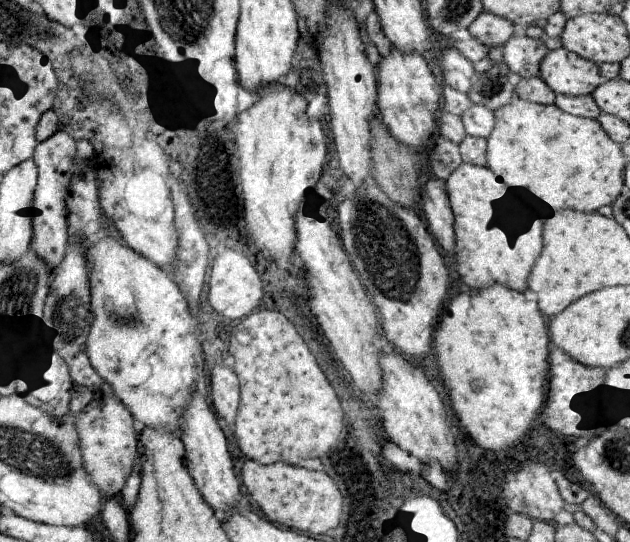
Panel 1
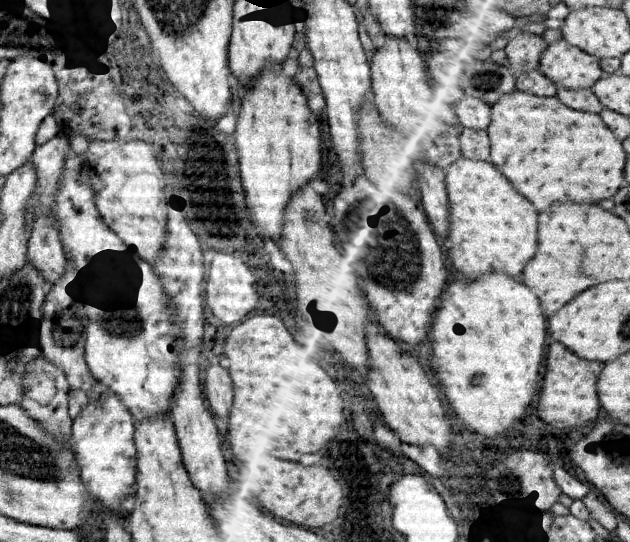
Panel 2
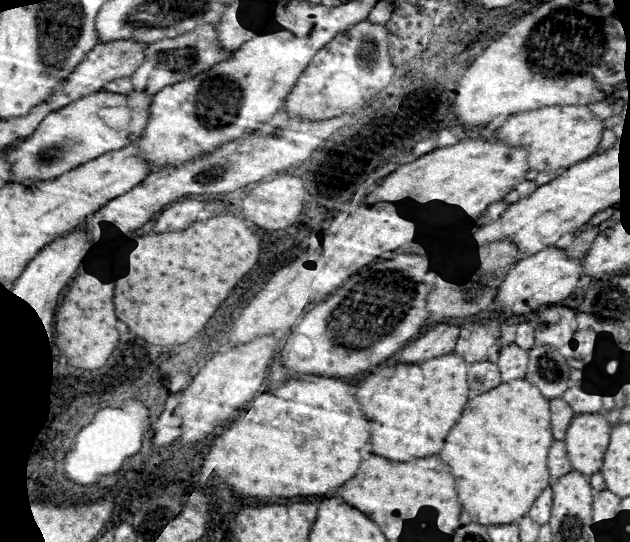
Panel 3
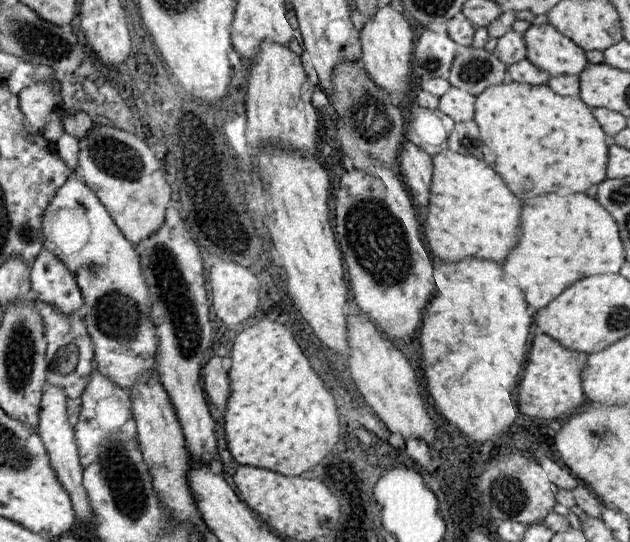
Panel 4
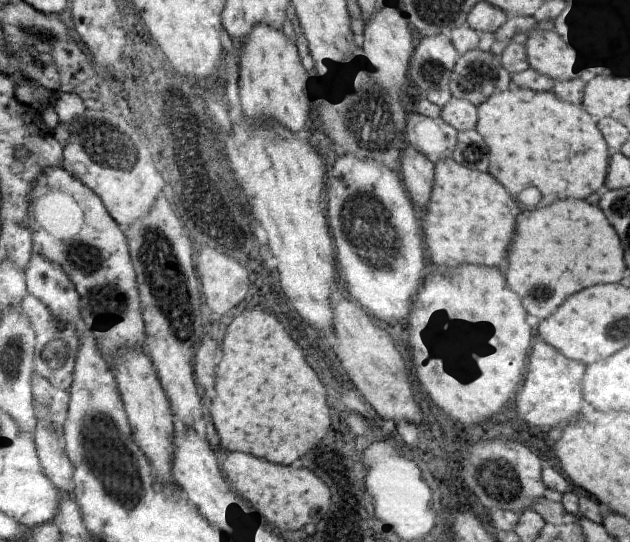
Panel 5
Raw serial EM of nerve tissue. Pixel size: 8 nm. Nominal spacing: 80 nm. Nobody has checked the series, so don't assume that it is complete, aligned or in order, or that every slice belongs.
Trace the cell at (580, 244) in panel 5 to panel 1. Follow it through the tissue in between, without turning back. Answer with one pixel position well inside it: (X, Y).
(581, 253)

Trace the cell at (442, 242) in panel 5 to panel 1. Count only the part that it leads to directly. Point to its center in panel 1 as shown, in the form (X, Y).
(498, 239)

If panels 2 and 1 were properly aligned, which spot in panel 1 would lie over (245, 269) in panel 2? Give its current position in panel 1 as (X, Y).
(247, 264)

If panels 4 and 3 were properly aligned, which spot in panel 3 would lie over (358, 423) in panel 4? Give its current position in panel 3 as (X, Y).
(184, 357)

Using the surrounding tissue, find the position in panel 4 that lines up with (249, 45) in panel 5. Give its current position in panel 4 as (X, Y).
(255, 55)

